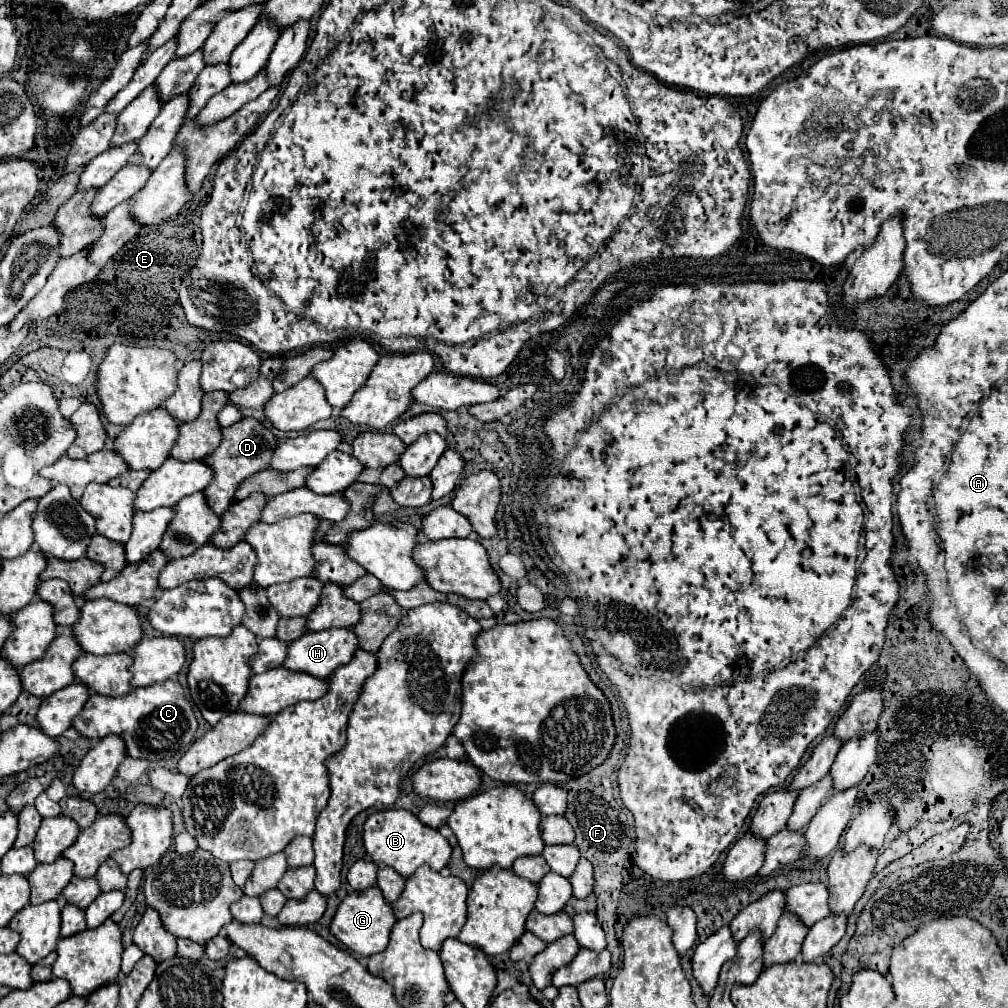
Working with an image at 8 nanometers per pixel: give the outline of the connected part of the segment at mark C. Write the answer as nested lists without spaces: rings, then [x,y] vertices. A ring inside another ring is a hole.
[[[176,680],[158,682],[154,686],[132,688],[128,694],[112,698],[90,694],[88,702],[72,720],[72,728],[84,738],[104,738],[116,734],[126,744],[126,754],[144,760],[164,760],[180,756],[194,742],[198,722],[192,704],[186,700],[182,686]]]

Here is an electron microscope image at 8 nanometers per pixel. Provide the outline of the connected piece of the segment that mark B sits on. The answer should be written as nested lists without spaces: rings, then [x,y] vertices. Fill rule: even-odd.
[[[380,810],[366,818],[362,826],[362,842],[366,854],[382,868],[390,866],[400,876],[408,878],[416,872],[418,866],[428,864],[432,870],[442,870],[450,860],[450,844],[448,840],[434,828],[424,826],[412,812],[408,810]]]

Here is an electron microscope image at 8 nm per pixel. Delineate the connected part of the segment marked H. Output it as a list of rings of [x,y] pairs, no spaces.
[[[328,628],[320,632],[306,632],[302,638],[296,638],[294,642],[288,644],[288,656],[284,660],[284,668],[294,670],[294,672],[306,672],[316,678],[328,678],[338,666],[348,664],[358,650],[358,640],[354,640],[352,630],[344,628]]]

